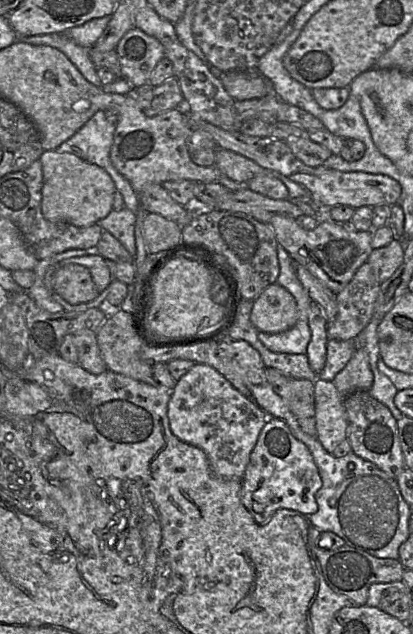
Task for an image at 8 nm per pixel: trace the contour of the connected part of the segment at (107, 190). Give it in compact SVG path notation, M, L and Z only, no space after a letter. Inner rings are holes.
M44 150L39 161L43 172L41 210L46 220L86 227L104 219L113 210L117 188L103 168L72 153L59 153L56 150Z

